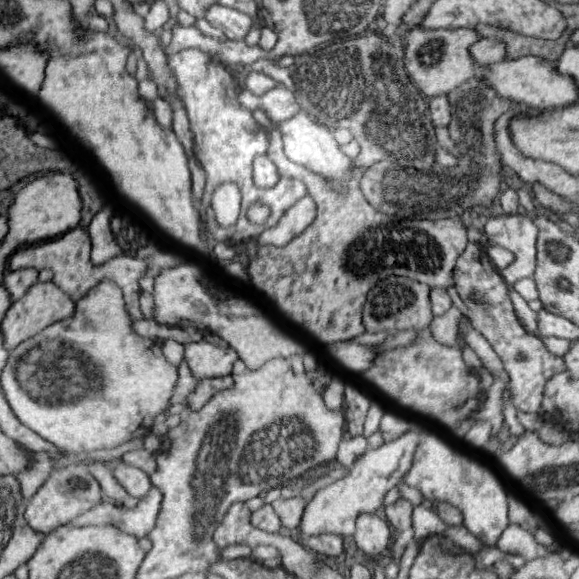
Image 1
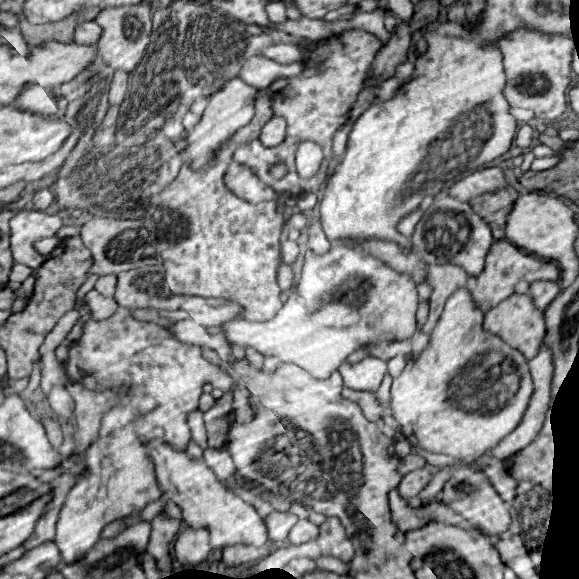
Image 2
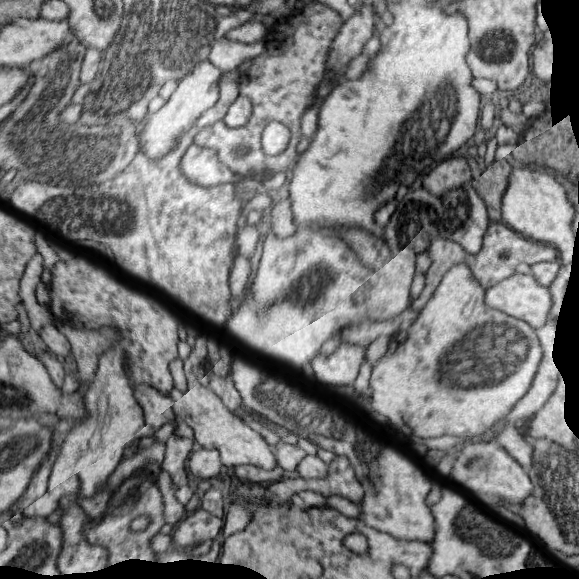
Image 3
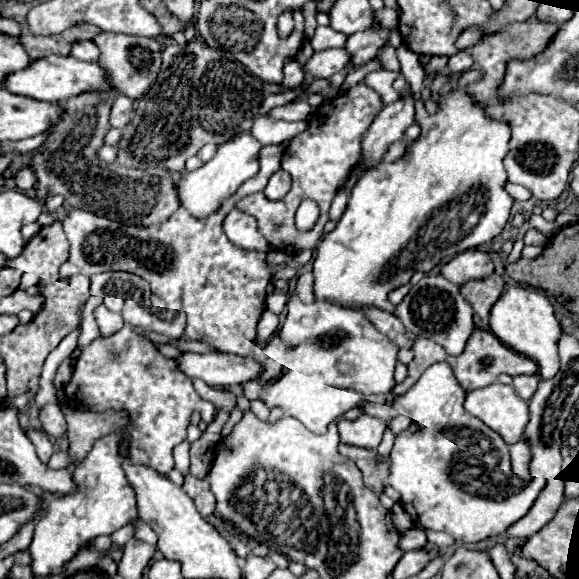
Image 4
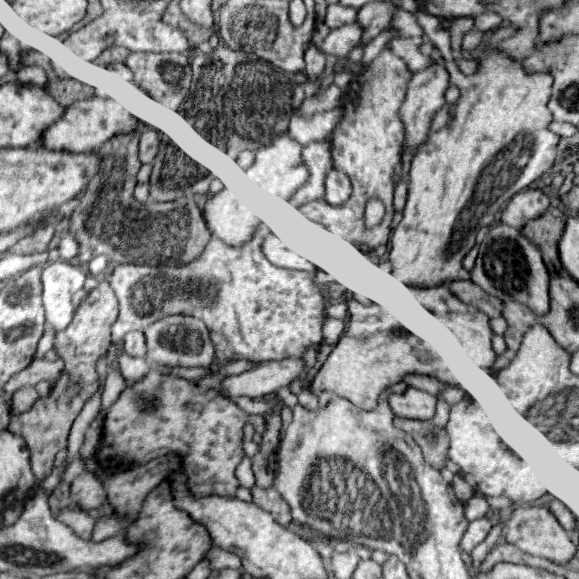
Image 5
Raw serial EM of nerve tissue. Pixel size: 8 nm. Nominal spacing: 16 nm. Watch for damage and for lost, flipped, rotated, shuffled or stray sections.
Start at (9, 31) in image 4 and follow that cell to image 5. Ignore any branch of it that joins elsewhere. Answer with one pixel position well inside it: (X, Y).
(35, 76)

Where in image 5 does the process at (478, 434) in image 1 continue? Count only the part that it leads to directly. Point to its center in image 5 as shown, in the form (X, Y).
(89, 495)

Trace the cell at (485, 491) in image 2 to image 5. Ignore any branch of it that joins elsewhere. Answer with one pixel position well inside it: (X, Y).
(534, 529)

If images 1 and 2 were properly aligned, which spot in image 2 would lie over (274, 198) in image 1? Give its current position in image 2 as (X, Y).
(263, 158)

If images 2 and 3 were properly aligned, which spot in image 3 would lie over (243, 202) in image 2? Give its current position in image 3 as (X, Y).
(196, 188)

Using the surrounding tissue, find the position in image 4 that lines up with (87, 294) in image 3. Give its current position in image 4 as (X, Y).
(108, 378)

